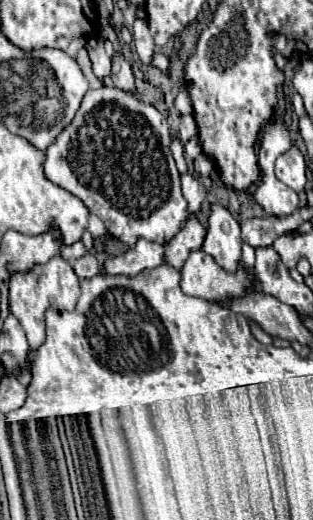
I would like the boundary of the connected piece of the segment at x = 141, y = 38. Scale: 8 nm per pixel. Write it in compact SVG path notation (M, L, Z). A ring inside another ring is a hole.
M136 18L132 34L134 34L134 44L136 44L140 60L150 64L150 60L154 56L154 40L152 40L152 34L148 30L148 22L142 18Z

